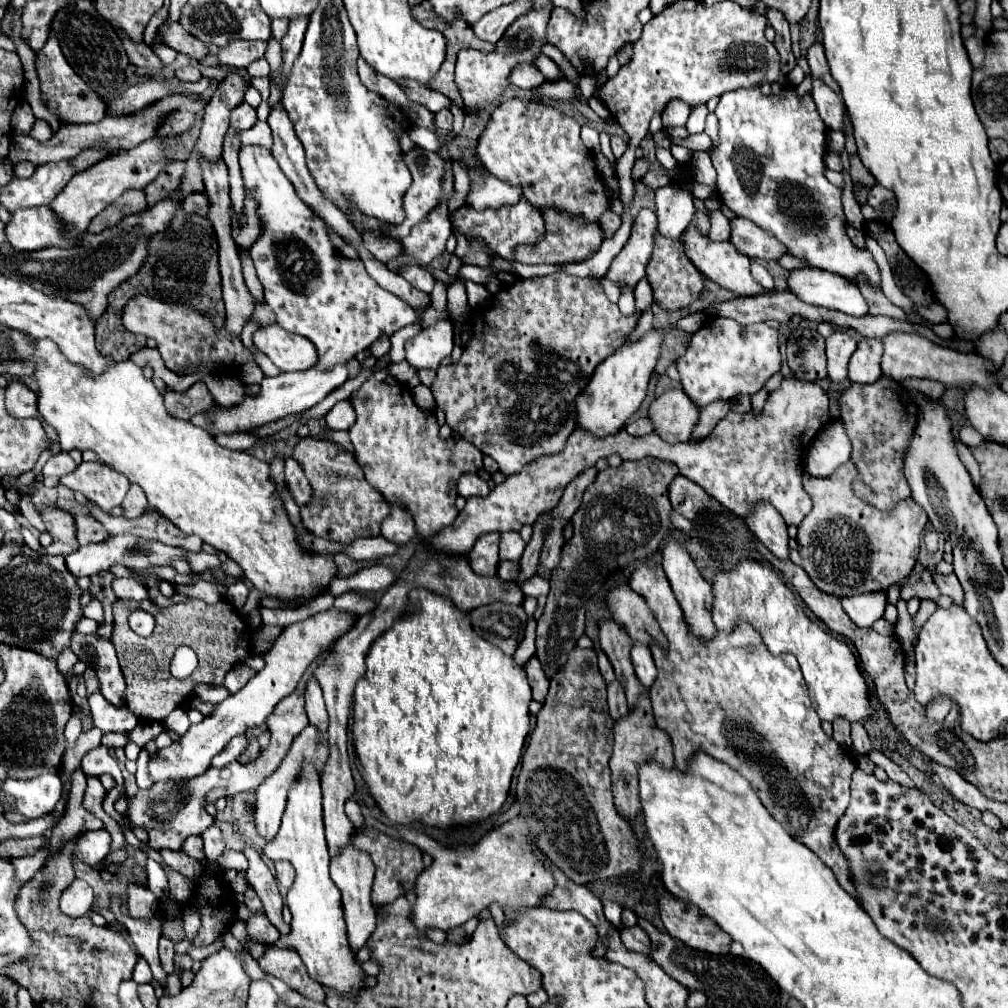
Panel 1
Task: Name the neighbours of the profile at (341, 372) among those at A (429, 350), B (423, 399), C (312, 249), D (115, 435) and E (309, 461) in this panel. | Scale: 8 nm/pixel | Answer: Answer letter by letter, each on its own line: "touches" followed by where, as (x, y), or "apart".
A: apart
B: apart
C: touches (331, 366)
D: touches (203, 428)
E: apart

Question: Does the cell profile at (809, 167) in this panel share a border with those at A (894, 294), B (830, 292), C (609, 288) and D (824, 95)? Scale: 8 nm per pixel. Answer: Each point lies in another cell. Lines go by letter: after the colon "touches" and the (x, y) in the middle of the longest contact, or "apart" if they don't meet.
A: touches (877, 265)
B: touches (829, 271)
C: apart
D: touches (818, 112)

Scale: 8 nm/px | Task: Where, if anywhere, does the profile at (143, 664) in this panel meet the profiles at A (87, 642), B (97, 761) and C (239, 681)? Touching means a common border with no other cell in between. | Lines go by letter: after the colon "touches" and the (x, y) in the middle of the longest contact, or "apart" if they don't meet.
A: touches (120, 670)
B: apart
C: touches (228, 671)

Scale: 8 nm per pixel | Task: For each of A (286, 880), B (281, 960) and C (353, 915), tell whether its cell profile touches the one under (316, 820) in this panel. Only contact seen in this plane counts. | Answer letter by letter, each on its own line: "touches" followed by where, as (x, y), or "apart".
A: touches (292, 867)
B: touches (303, 962)
C: touches (342, 908)

